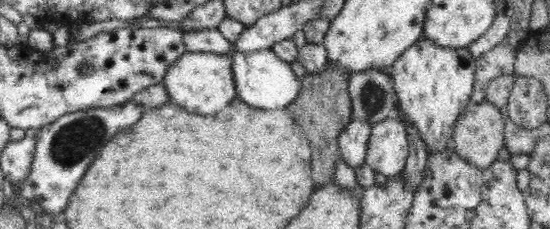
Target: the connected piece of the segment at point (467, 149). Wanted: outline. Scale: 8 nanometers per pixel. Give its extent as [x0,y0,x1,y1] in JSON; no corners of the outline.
[452,100,504,170]

